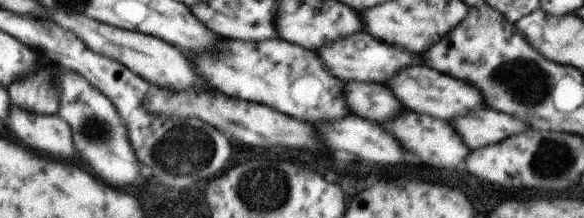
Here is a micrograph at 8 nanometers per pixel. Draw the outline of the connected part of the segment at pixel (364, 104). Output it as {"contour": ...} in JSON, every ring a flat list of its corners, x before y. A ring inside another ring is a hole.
{"contour":[[360,82,346,84,346,106,350,106,354,114,374,120,378,124,394,120,402,110,400,102,386,86,360,84]]}

